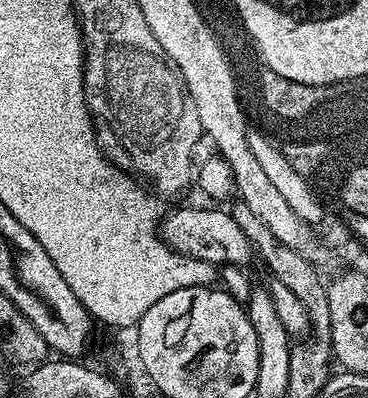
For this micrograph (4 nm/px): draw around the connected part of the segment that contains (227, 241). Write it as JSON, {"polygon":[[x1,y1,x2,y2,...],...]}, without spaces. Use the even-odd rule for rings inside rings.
{"polygon":[[215,207,219,209,175,209,171,214,164,216,161,221,161,236,163,242,169,246,169,248,174,251,174,253,180,253,183,257,192,257,194,261,208,261,212,267,220,267,227,264,233,264,237,266,246,266,247,263,247,253,249,254,249,250,251,249,251,240,245,235,243,231,241,231,240,227,234,221,232,214,228,212,226,209,223,210,223,207]]}

